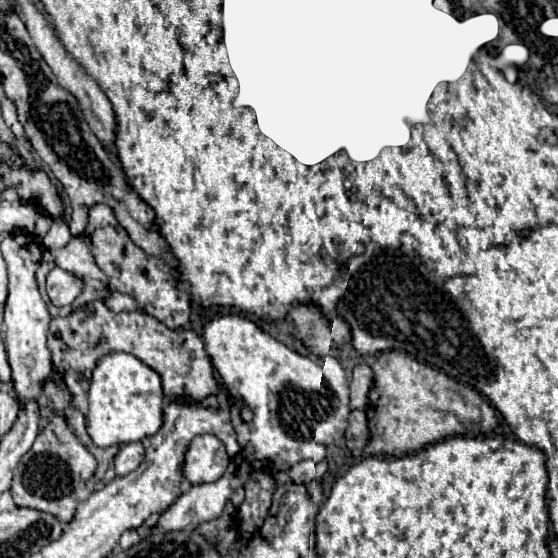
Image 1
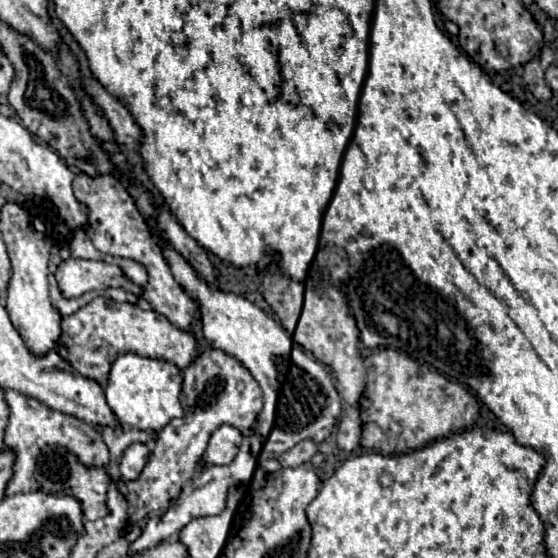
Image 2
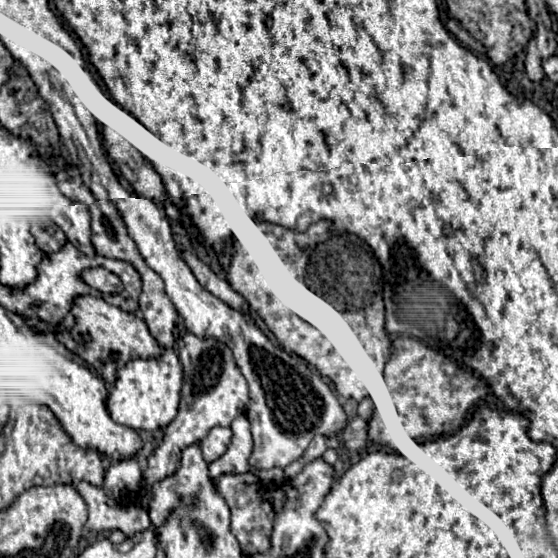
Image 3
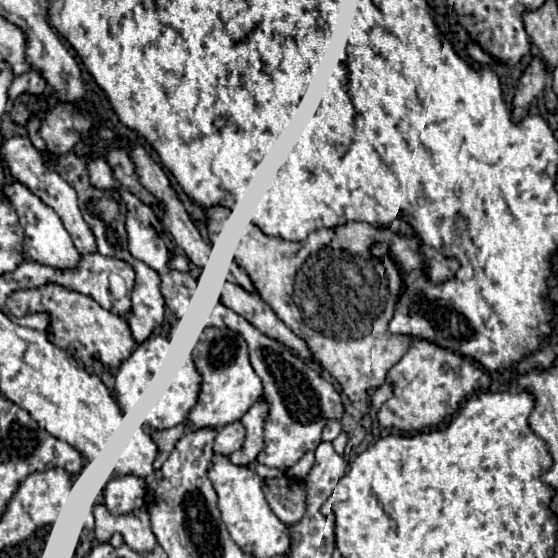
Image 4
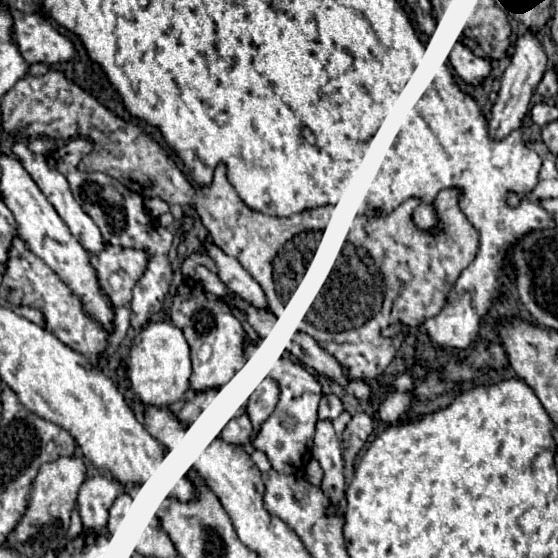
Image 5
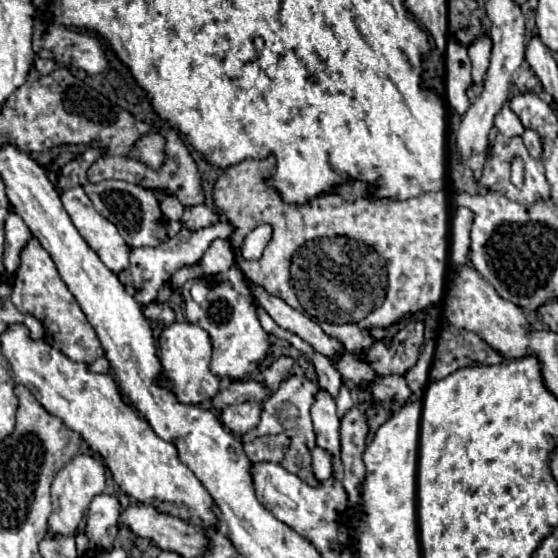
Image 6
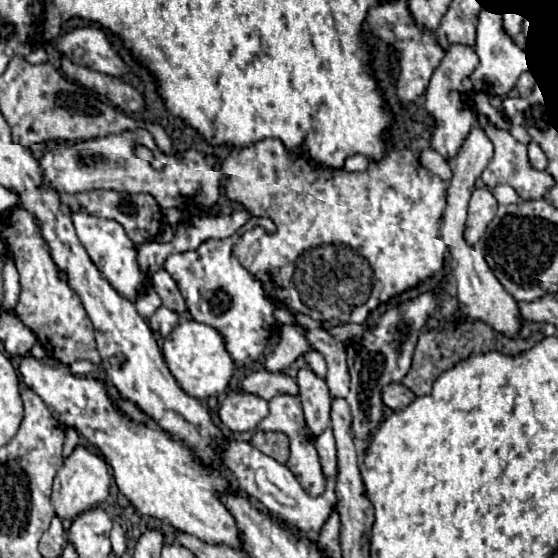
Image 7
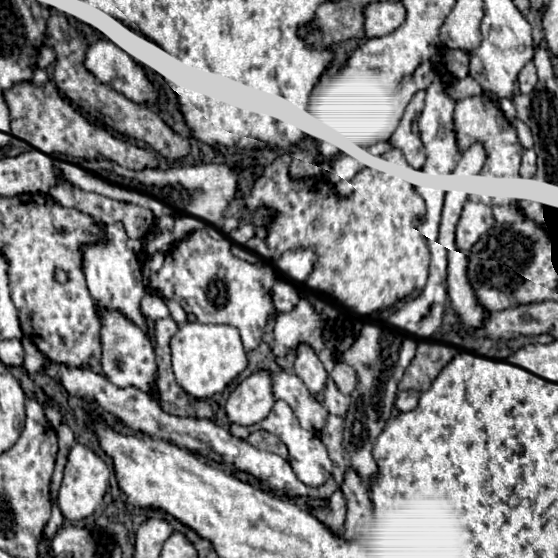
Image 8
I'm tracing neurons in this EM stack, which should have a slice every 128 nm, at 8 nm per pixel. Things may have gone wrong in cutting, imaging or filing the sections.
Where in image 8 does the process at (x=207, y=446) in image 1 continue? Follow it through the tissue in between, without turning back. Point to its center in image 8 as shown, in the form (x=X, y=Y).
(x=251, y=403)

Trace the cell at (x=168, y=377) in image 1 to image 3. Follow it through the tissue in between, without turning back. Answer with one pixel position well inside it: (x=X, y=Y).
(x=104, y=336)

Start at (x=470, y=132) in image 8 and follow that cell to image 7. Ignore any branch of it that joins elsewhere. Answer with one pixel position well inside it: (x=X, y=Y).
(x=511, y=166)

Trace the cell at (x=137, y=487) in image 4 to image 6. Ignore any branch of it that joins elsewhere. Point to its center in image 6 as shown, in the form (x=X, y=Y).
(x=104, y=521)

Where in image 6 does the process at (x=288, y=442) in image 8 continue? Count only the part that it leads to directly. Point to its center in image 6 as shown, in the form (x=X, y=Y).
(x=288, y=413)

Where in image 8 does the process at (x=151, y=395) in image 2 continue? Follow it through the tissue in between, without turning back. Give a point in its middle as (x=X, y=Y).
(x=206, y=359)

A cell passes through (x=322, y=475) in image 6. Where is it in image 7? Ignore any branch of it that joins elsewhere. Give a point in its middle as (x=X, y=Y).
(x=325, y=445)

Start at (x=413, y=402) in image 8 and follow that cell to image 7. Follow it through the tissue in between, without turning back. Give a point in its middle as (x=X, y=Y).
(x=395, y=396)

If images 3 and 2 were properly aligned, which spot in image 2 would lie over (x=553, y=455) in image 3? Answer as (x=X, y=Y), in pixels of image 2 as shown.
(x=541, y=457)

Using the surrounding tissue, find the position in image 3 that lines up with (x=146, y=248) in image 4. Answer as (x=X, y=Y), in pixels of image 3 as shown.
(x=154, y=253)

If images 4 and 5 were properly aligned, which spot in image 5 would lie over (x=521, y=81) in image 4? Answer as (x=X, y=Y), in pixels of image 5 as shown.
(x=513, y=85)

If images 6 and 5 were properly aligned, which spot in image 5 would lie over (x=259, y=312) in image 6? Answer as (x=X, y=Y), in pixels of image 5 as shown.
(x=244, y=308)

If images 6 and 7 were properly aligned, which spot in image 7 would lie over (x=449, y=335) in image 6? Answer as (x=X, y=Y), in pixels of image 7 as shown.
(x=464, y=336)

